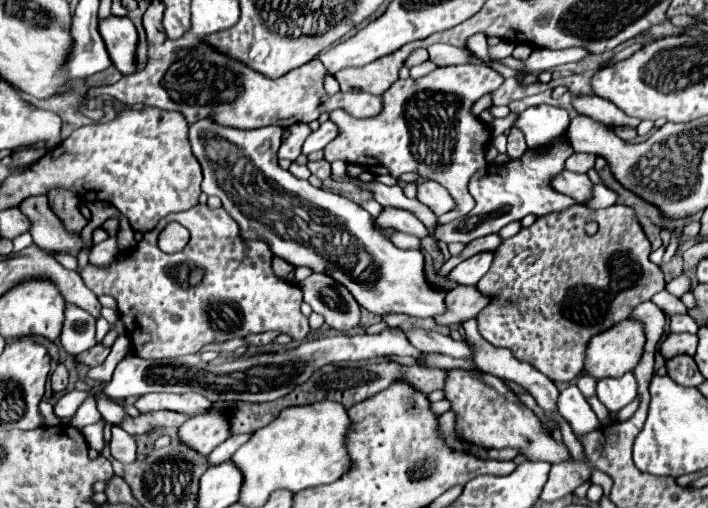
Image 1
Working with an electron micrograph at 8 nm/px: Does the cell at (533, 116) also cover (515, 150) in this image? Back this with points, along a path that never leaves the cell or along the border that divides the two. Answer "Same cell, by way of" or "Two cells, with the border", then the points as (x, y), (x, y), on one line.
Two cells, with the border (513, 128), (518, 128), (522, 130), (527, 146), (529, 148)

